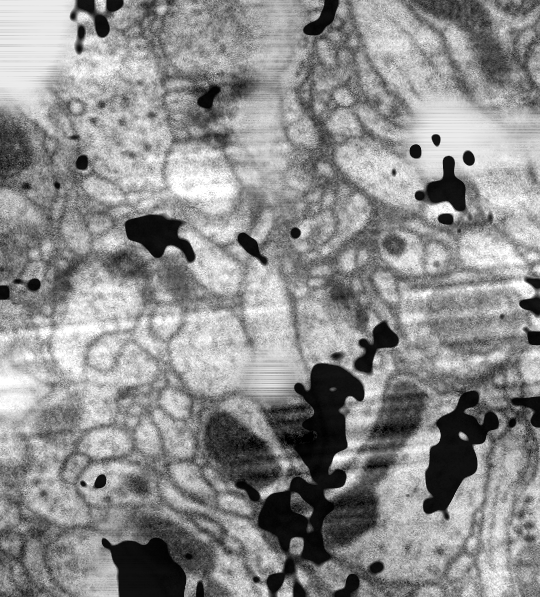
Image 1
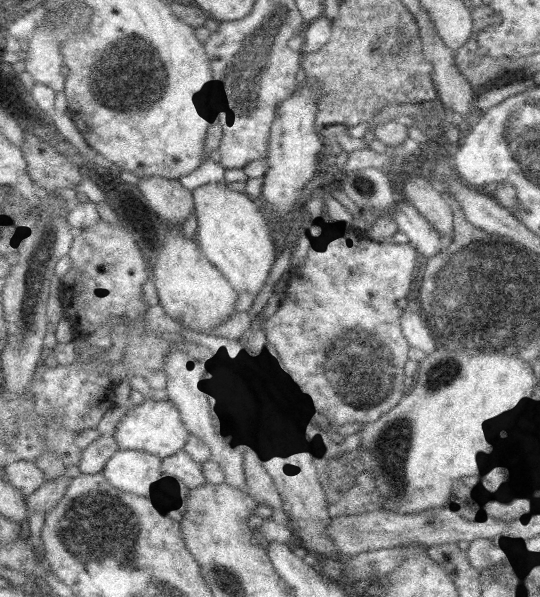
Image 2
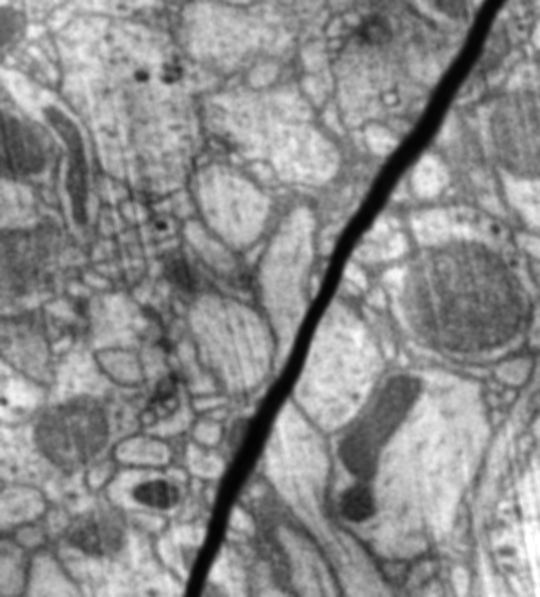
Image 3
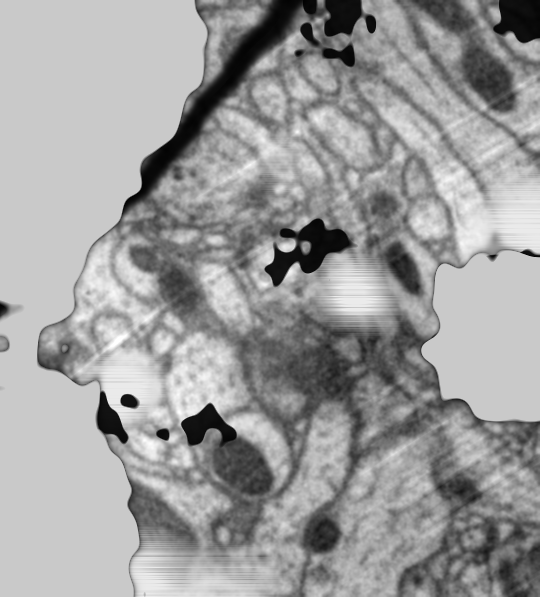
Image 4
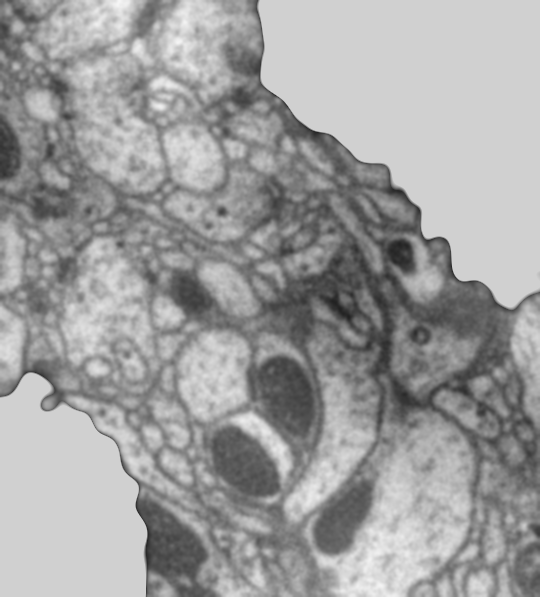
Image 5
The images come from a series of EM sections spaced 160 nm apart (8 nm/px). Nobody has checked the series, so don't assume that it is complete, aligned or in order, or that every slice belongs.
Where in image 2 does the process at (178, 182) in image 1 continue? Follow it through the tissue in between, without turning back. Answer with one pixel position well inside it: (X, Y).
(233, 230)

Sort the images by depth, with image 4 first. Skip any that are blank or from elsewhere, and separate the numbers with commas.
4, 5, 1, 3, 2

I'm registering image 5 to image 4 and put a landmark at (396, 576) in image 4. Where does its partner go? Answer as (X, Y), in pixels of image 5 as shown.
(401, 581)

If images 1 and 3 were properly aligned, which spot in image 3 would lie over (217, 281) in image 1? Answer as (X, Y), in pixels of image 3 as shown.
(235, 290)

